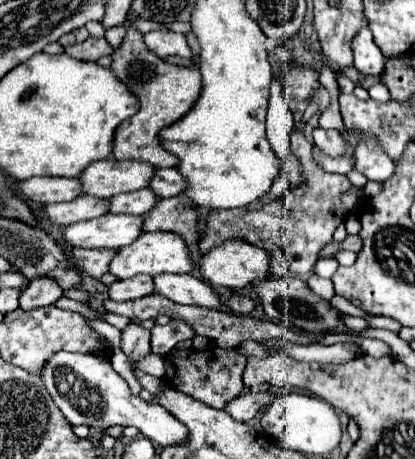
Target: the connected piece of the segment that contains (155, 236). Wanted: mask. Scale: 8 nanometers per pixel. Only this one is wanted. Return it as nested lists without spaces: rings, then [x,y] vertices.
[[[144,232],[140,234],[132,244],[122,246],[116,256],[110,262],[110,274],[114,274],[116,278],[132,278],[136,274],[162,274],[162,272],[178,272],[178,274],[186,274],[192,270],[192,260],[186,248],[186,242],[182,236],[174,234],[174,232]]]

